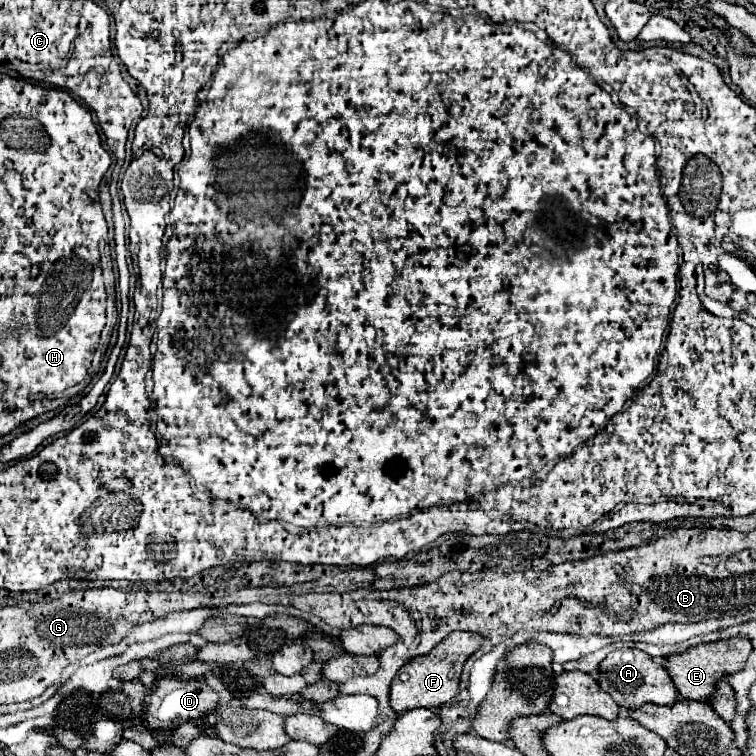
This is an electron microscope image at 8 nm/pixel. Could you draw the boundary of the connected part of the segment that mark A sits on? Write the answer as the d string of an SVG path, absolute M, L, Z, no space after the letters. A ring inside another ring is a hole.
M619 648L611 652L603 662L601 662L601 678L597 680L599 686L611 694L611 698L627 710L635 710L635 706L643 706L647 702L651 704L661 704L661 706L673 706L679 698L679 692L675 692L675 686L665 672L667 668L659 662L655 662L649 654L633 650L633 648Z

